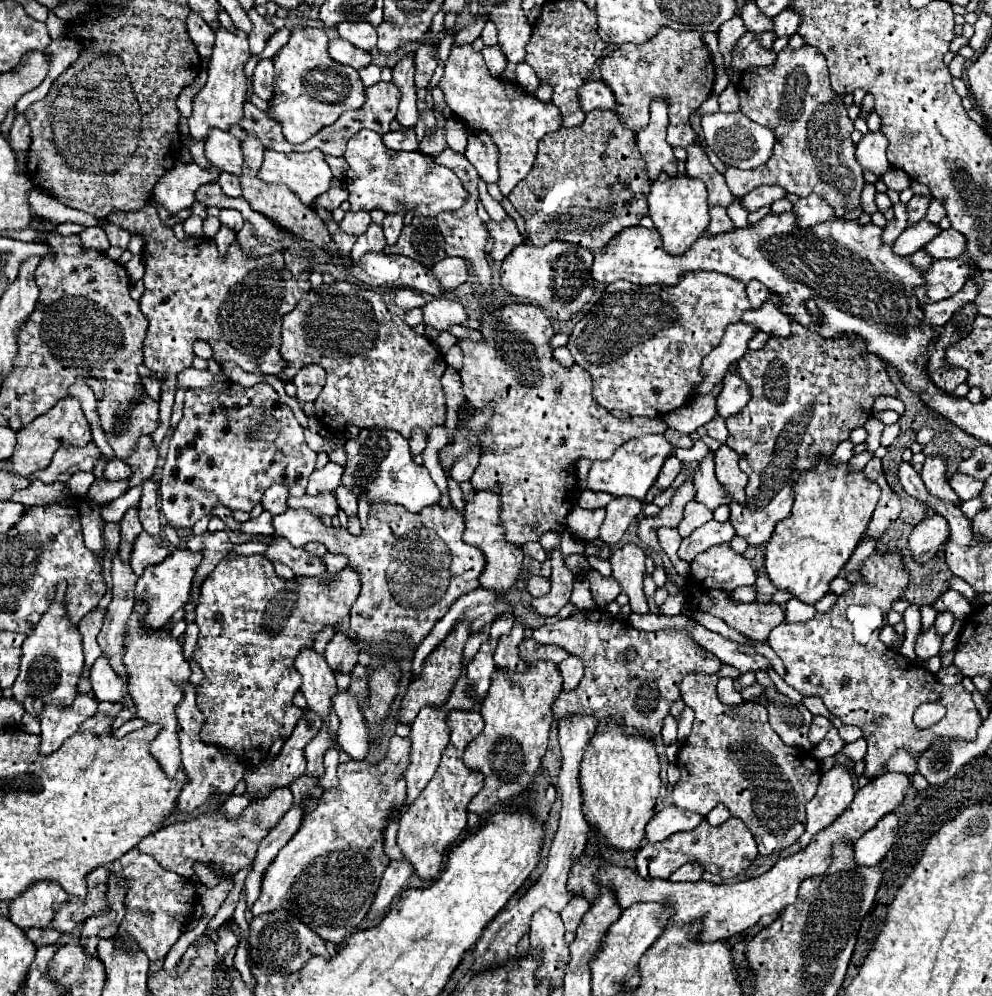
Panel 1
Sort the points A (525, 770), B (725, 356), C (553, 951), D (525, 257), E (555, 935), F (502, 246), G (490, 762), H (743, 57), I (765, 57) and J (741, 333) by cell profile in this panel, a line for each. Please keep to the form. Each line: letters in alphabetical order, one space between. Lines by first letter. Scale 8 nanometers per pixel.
A G
B J
C E
D
F
H I

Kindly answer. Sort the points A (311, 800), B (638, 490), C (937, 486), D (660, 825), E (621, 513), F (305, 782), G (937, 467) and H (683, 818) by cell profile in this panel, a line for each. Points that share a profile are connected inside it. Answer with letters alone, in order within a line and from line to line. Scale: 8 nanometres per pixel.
A F
B
C G
D H
E

